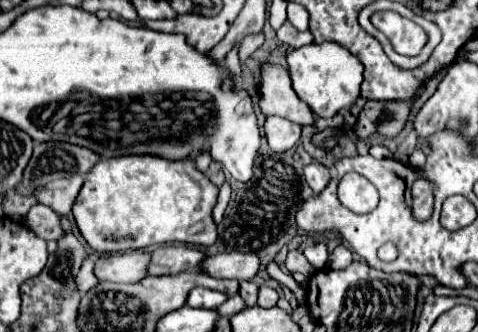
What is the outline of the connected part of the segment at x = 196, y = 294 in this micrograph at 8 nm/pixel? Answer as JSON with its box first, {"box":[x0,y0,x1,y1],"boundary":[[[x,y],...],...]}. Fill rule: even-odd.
{"box":[188,287,228,309],"boundary":[[[196,287],[190,291],[188,295],[188,305],[190,307],[202,307],[202,309],[216,309],[218,305],[222,305],[228,299],[228,295],[220,293],[220,291],[212,291],[212,289],[204,289],[204,287]]]}

